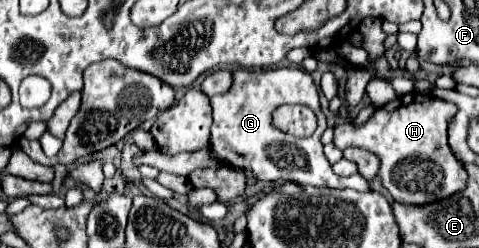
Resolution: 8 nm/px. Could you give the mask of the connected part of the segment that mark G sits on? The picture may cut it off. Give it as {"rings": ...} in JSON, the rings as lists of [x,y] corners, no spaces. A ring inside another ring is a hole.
{"rings":[[[237,68],[233,74],[233,86],[225,94],[211,98],[213,106],[213,128],[211,128],[211,150],[217,154],[219,162],[235,168],[253,170],[255,180],[267,182],[295,182],[295,184],[315,184],[329,188],[353,188],[369,190],[369,184],[361,174],[341,178],[333,174],[329,162],[325,162],[321,134],[325,132],[325,116],[319,106],[317,88],[309,72],[301,68],[271,68],[271,70],[245,70]],[[281,104],[305,104],[317,116],[317,130],[309,138],[291,138],[291,134],[281,134],[273,126],[273,110]]]}

